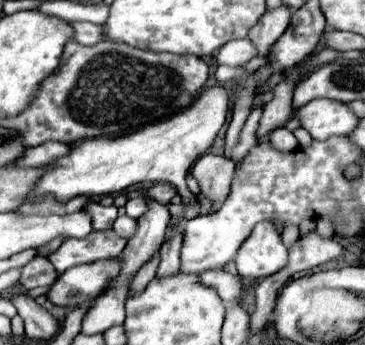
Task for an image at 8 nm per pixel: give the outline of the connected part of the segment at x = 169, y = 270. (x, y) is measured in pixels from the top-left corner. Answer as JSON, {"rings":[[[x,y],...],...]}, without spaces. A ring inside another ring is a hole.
{"rings":[[[176,232],[168,242],[164,242],[160,250],[160,266],[156,270],[156,278],[176,276],[180,272],[180,248],[182,248],[182,232]]]}

